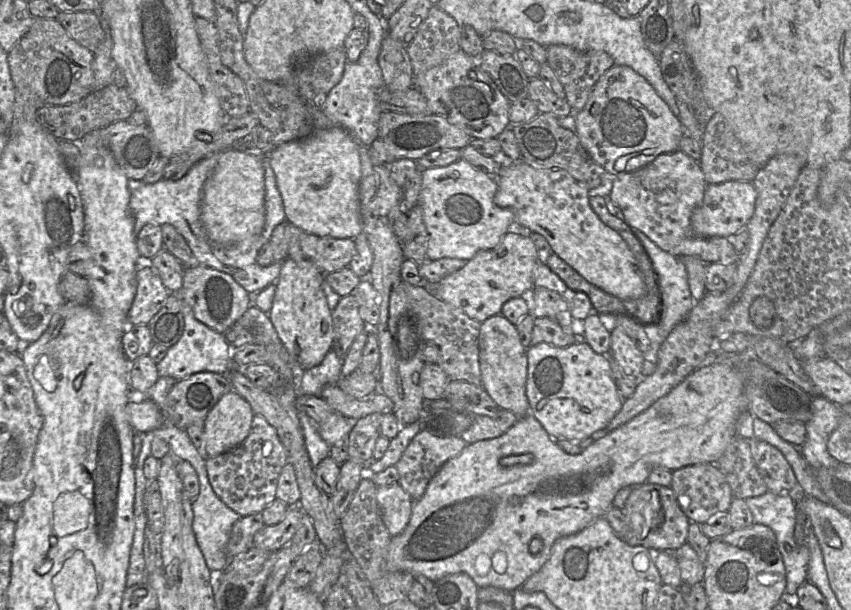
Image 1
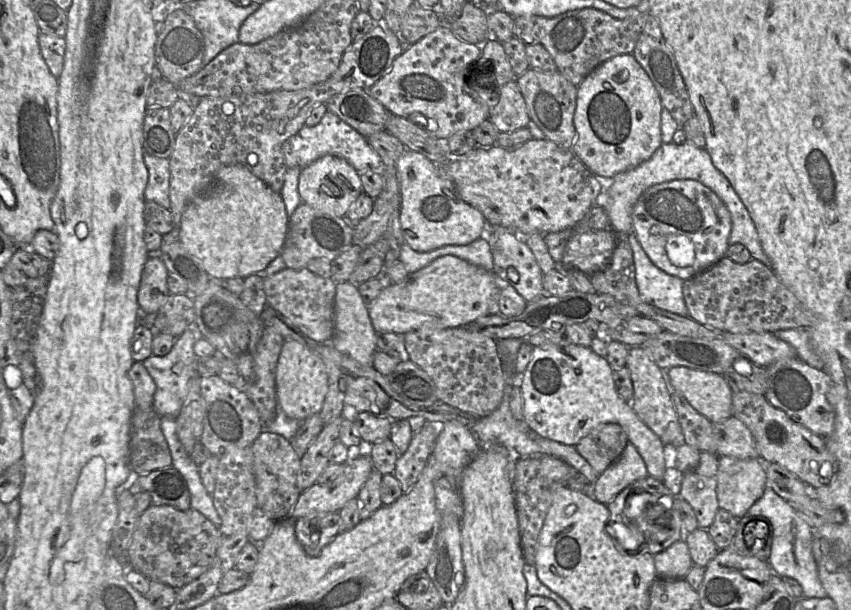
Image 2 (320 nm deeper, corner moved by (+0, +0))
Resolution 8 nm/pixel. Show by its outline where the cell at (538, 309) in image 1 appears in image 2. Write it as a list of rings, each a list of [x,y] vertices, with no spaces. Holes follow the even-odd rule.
[[[493,225],[488,243],[493,257],[493,272],[500,283],[511,285],[527,302],[543,296],[543,272],[532,251],[523,241],[516,238],[513,231],[502,226]]]

